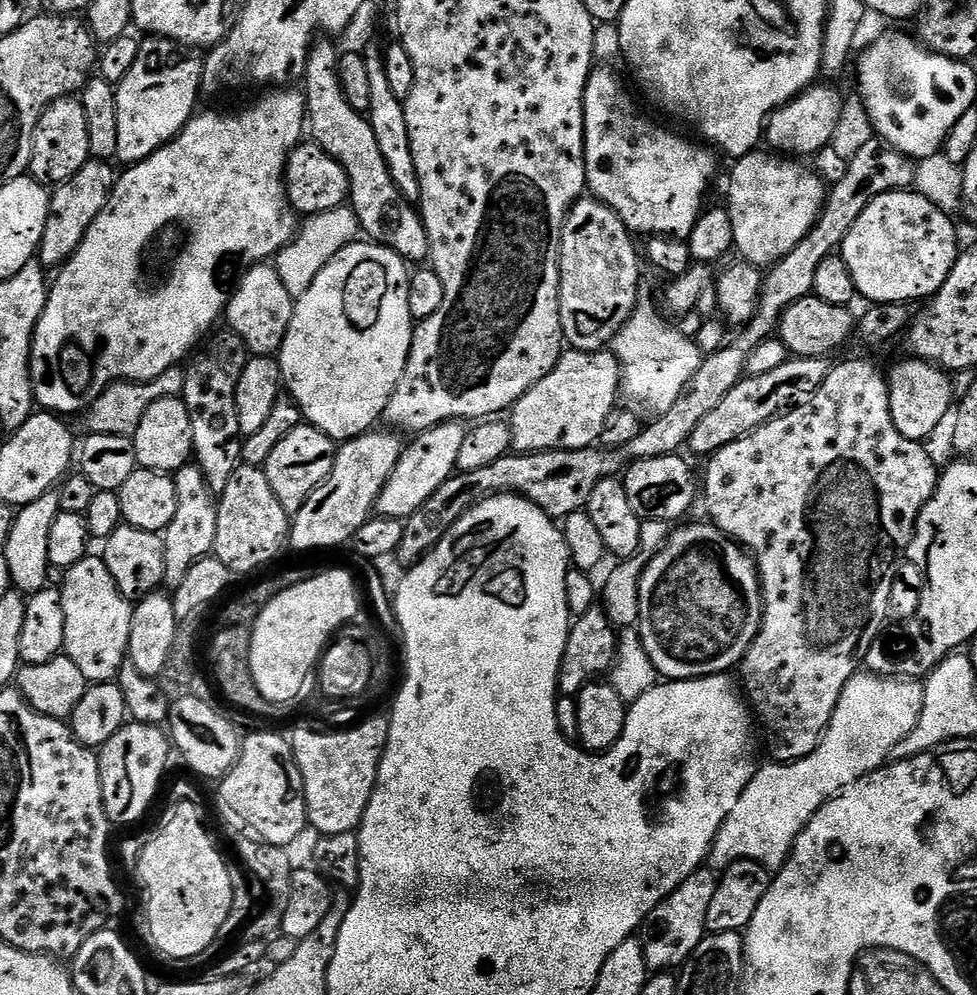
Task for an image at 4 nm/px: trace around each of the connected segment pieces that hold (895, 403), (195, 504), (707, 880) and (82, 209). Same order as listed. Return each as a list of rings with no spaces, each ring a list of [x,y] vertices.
[[[907,358],[887,373],[890,414],[894,426],[906,438],[923,442],[934,426],[954,408],[952,382],[949,373],[935,363],[919,358]]]
[[[189,462],[174,473],[172,481],[174,490],[178,490],[178,507],[174,510],[170,526],[162,533],[166,554],[163,587],[168,590],[180,585],[182,578],[190,574],[190,566],[213,555],[214,538],[218,534],[218,500],[213,496],[200,467],[195,462]]]
[[[702,866],[697,872],[690,874],[690,878],[686,878],[686,882],[678,886],[678,890],[658,902],[658,906],[654,906],[654,910],[650,910],[648,917],[641,922],[638,939],[649,973],[668,974],[679,969],[704,941],[708,932],[706,910],[710,910],[710,902],[714,899],[717,879],[717,873],[707,866]]]
[[[90,158],[82,166],[82,170],[74,174],[74,178],[55,185],[48,202],[46,230],[42,234],[38,253],[39,263],[43,264],[45,269],[52,270],[62,266],[78,250],[86,230],[90,230],[112,194],[112,186],[118,179],[117,173],[112,173],[112,166],[111,163]]]

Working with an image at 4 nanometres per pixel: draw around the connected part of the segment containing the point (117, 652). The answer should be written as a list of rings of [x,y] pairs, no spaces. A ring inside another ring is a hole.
[[[89,554],[82,558],[73,568],[63,573],[64,584],[59,585],[62,598],[62,611],[66,613],[66,638],[63,655],[72,659],[74,666],[82,670],[89,682],[112,682],[119,677],[120,667],[128,659],[130,646],[130,618],[134,607],[133,601],[123,596],[106,566],[103,555]]]

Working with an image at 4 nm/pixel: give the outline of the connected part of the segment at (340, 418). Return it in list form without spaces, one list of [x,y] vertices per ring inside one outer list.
[[[357,242],[347,244],[314,278],[310,290],[295,297],[290,326],[278,353],[282,384],[300,407],[301,417],[332,440],[353,440],[373,431],[406,370],[414,331],[409,275],[409,265],[394,250],[381,244]]]

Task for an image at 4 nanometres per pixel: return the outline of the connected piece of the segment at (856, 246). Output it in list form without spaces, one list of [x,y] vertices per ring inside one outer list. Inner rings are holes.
[[[915,190],[887,192],[874,198],[874,202],[858,214],[858,222],[850,226],[850,234],[846,234],[844,243],[838,249],[839,256],[850,270],[850,278],[854,278],[857,293],[872,304],[908,304],[912,300],[924,302],[935,296],[946,282],[958,255],[956,228],[950,217],[947,211]]]

